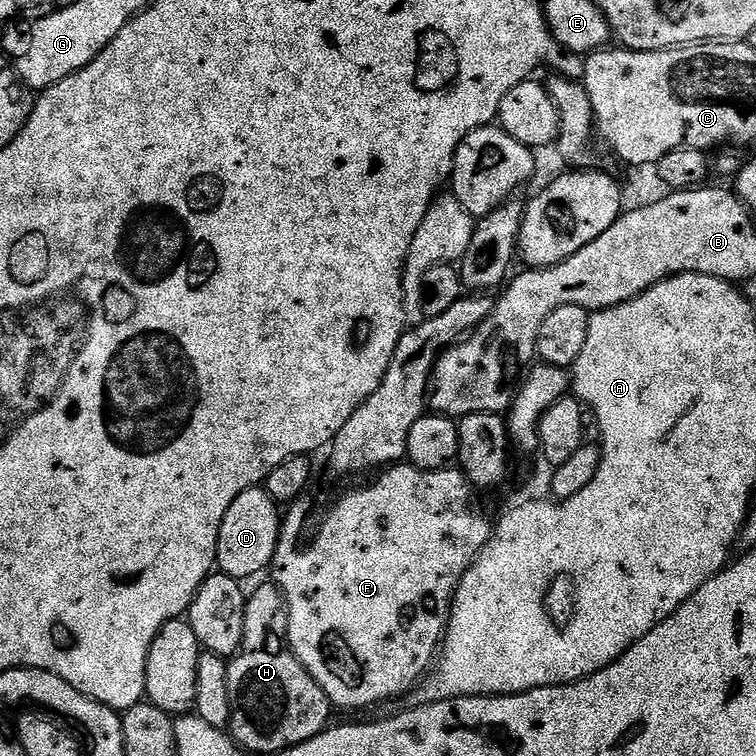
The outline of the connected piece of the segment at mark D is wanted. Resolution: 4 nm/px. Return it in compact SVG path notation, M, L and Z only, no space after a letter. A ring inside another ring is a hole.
M257 486L238 494L230 510L226 510L226 518L222 518L222 526L218 530L216 568L223 575L232 576L241 582L247 582L251 576L258 575L263 568L265 571L276 553L281 523L281 509L263 487Z

